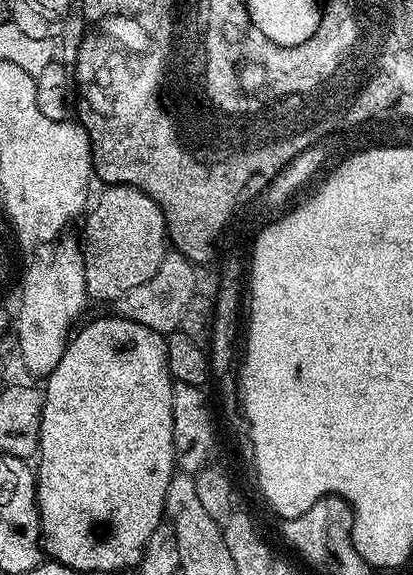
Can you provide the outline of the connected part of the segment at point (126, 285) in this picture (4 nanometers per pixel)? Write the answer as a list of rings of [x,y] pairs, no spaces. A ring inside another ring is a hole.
[[[110,184],[103,191],[83,217],[86,290],[93,301],[116,302],[134,290],[134,286],[142,286],[154,278],[154,270],[158,270],[164,253],[169,251],[170,241],[164,212],[154,198],[125,184]]]

